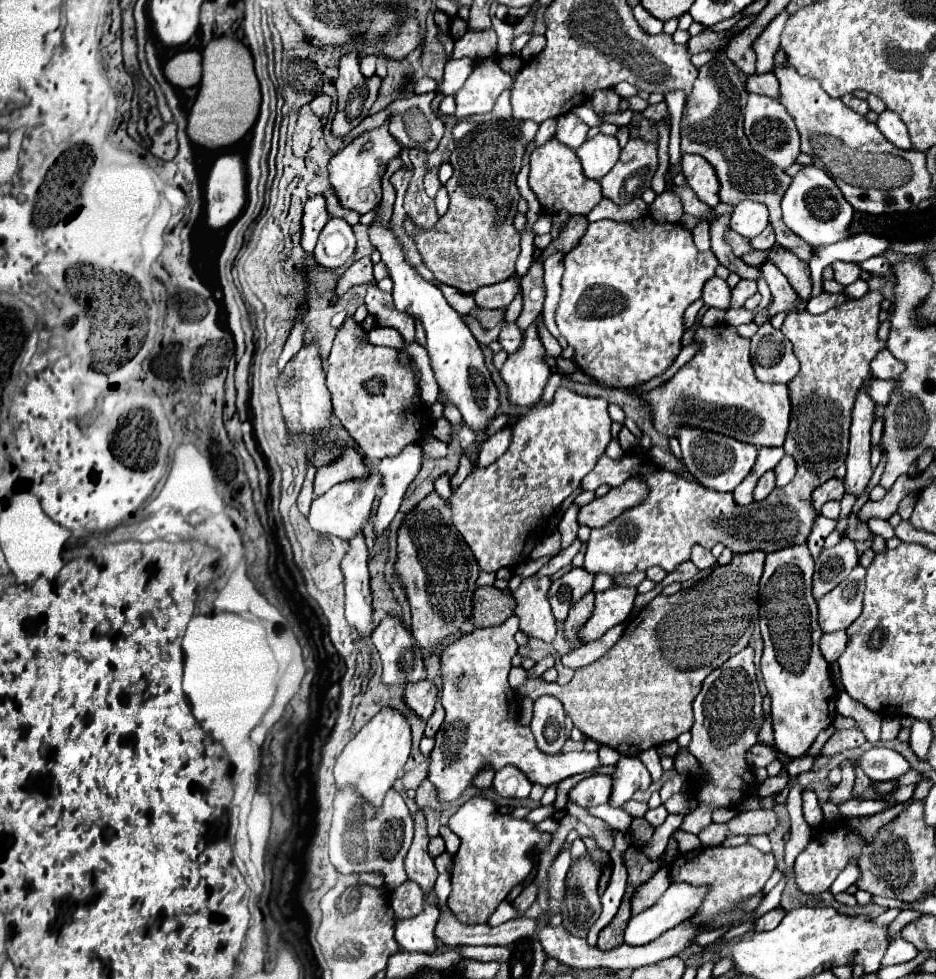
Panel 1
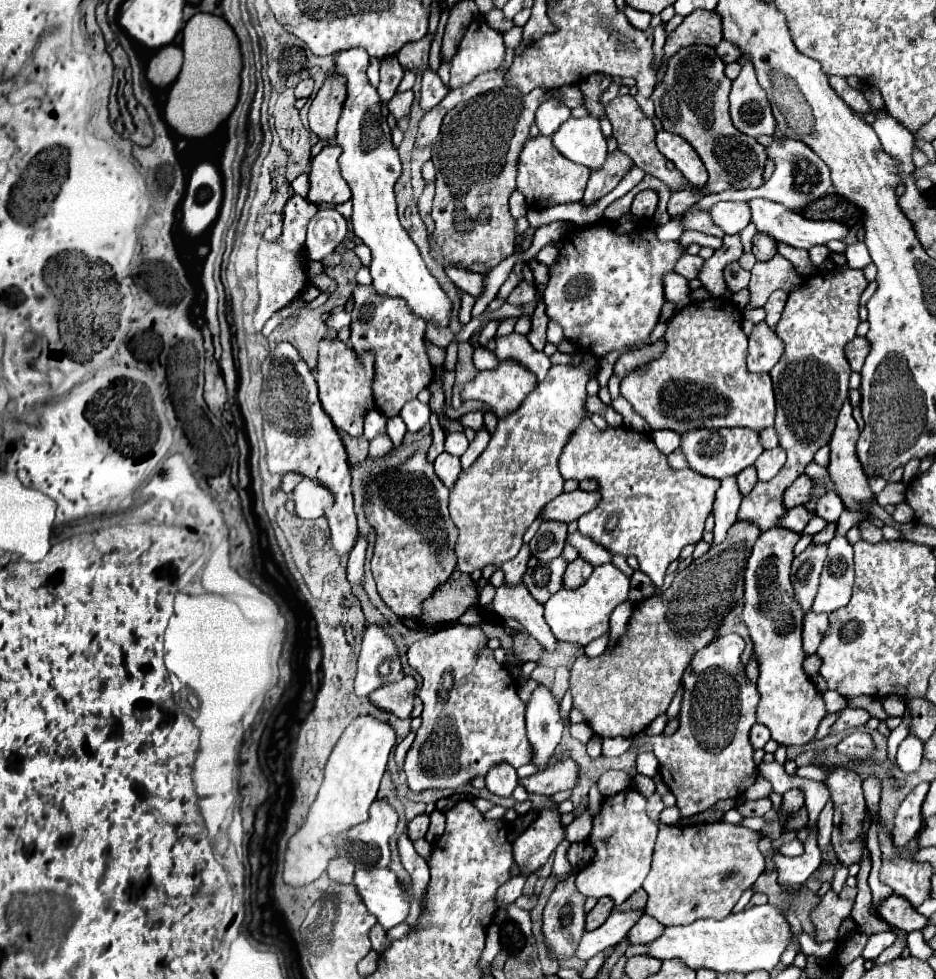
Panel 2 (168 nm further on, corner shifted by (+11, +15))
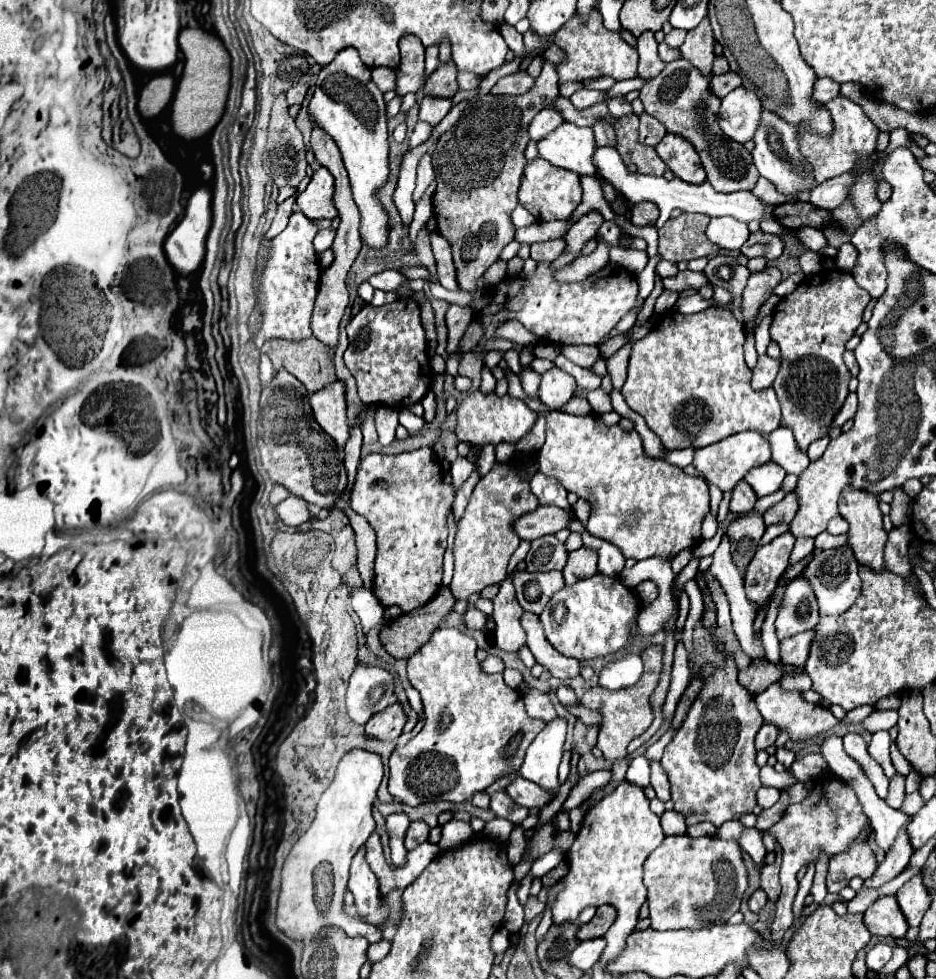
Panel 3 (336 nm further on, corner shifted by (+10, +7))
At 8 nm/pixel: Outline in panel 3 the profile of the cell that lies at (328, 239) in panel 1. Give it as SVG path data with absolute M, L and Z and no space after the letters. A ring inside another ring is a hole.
M323 229L323 231L319 231L317 235L315 235L315 251L317 253L323 253L325 249L331 249L331 245L333 245L333 239L335 239L335 231L333 229Z

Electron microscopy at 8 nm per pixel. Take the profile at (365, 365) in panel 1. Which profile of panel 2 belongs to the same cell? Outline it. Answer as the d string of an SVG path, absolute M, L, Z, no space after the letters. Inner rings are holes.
M340 339L320 341L316 381L318 381L322 407L330 415L336 429L346 431L352 437L360 437L362 435L362 421L364 421L366 413L370 413L374 409L374 395L372 395L374 353L364 351L358 355L352 347L348 347Z

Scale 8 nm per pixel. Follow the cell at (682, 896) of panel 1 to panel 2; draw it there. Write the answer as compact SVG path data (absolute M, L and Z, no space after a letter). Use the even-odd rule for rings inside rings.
M644 907L632 911L612 911L612 915L606 919L602 927L582 935L576 955L587 961L606 947L620 943L642 915L644 915Z

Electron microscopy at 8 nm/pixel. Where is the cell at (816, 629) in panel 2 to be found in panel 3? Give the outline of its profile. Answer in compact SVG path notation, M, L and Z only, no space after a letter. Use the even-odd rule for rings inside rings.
M803 631L795 637L783 639L781 641L781 661L783 661L783 665L803 667L805 661L807 661L811 639L813 639L813 631Z

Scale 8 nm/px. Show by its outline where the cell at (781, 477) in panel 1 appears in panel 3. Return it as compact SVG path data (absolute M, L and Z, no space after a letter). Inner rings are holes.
M769 461L767 465L759 465L755 469L751 469L751 473L747 473L747 477L743 477L743 481L747 481L757 497L765 497L775 493L781 487L781 481L785 477L785 469L775 465L773 461Z

